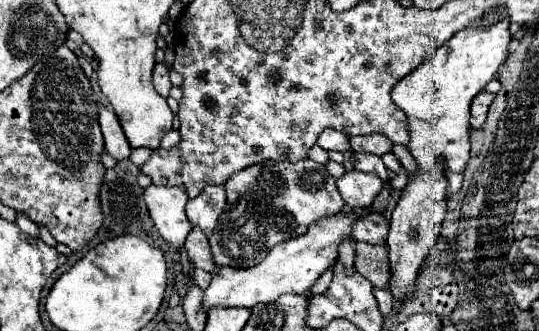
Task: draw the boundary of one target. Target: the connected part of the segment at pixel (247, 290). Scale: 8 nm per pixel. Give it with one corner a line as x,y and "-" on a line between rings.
352,209
350,213
338,213
320,219
310,225
304,235
288,239
276,245
262,263
250,269
218,269
212,275
210,287
204,291
204,309
212,307
254,307
256,303
272,303
284,293
308,293
314,281
338,259
338,247
342,241
352,239
352,225
362,219
370,209

